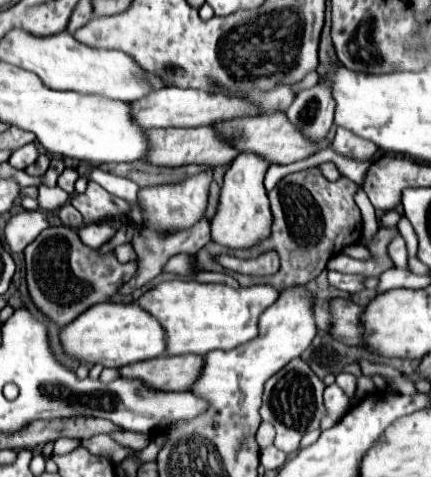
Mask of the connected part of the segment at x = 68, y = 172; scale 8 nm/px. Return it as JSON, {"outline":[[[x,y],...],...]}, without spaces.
{"outline":[[[65,168],[65,172],[59,176],[57,186],[63,188],[65,192],[69,192],[69,194],[75,194],[75,180],[77,178],[79,178],[79,174],[73,168]]]}

